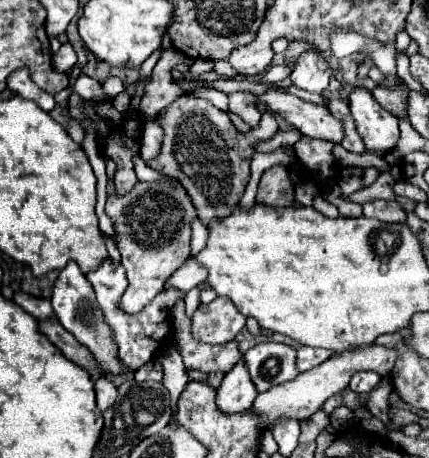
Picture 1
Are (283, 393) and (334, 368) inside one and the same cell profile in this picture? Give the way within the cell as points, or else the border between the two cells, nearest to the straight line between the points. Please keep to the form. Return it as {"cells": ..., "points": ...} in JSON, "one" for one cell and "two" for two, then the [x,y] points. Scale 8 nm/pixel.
{"cells":"one","points":[[312,390]]}

